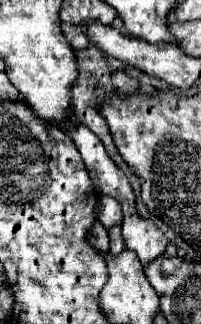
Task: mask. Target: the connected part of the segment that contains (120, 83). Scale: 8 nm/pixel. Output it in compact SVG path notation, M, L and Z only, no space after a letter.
M119 69L113 71L111 73L111 79L113 79L115 89L117 89L119 95L129 95L129 93L135 93L139 89L139 81L131 79L125 71L119 71Z

